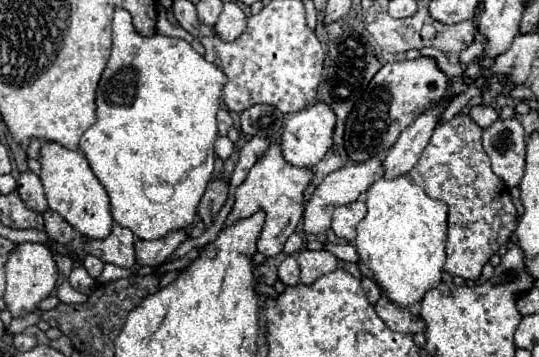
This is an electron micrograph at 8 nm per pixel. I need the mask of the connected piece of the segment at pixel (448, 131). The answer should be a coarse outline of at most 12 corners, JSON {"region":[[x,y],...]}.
{"region":[[469,114],[399,174],[449,206],[445,272],[477,280],[517,210]]}

